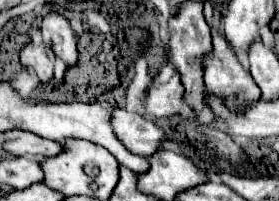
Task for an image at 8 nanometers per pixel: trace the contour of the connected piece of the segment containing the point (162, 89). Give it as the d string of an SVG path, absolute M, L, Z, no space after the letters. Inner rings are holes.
M173 74L173 78L167 84L151 84L147 90L145 100L145 118L165 118L183 114L185 118L193 118L191 108L183 102L183 84L179 80L179 74Z

